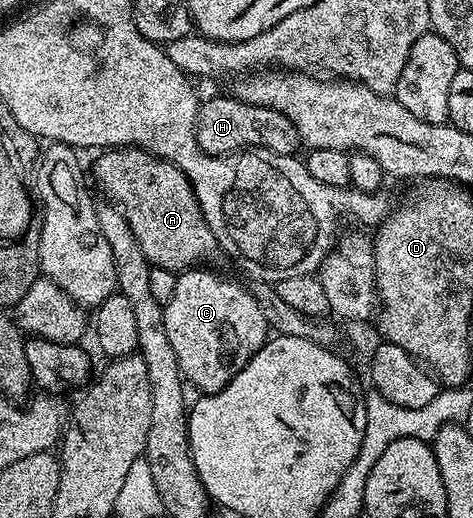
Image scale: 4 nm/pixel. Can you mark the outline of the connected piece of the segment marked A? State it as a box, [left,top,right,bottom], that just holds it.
[96,146,221,274]

